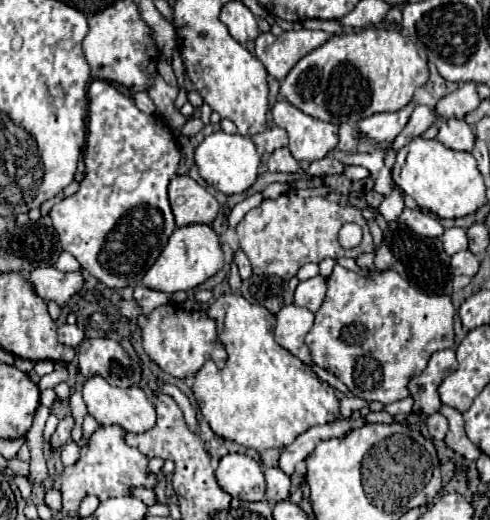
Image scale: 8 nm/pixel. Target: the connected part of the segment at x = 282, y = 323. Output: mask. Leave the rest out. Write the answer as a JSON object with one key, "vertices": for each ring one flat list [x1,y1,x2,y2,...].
{"vertices":[[285,305,275,317,277,317,277,325,275,325,277,343,311,367,313,359,305,345,305,335,311,331,315,315,305,307]]}

